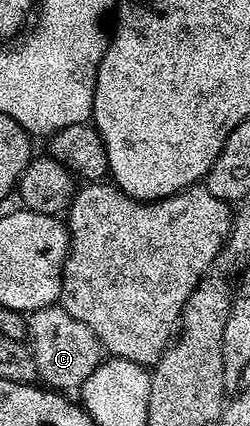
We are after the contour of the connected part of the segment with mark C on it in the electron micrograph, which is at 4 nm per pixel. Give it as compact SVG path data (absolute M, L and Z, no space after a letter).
M59 304L44 306L42 310L34 310L27 318L27 345L29 351L33 353L35 368L37 369L40 381L46 387L52 388L58 392L77 392L81 385L95 372L95 368L101 365L103 361L103 347L100 340L87 328L87 324L79 324L75 316L71 316Z

